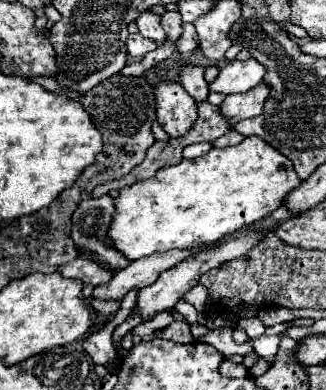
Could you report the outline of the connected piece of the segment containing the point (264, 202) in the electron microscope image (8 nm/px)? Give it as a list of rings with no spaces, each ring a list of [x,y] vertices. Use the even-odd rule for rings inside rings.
[[[246,137],[234,147],[212,149],[198,159],[182,159],[178,165],[160,169],[152,179],[136,181],[134,185],[120,189],[118,199],[114,199],[114,215],[108,227],[108,239],[128,261],[136,261],[154,253],[166,253],[170,249],[202,247],[254,221],[264,219],[274,209],[278,209],[282,199],[298,185],[300,177],[282,153],[278,153],[262,139]]]

